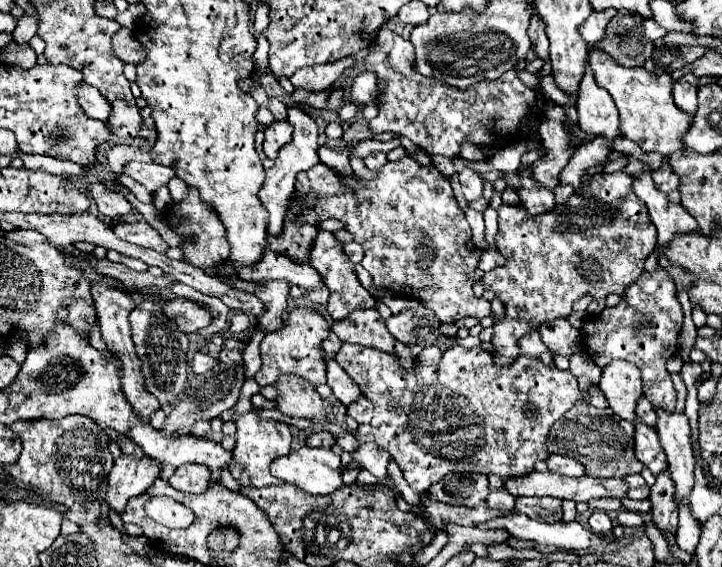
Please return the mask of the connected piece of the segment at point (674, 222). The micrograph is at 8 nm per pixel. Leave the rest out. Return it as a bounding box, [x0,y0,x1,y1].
[633,168,699,246]

